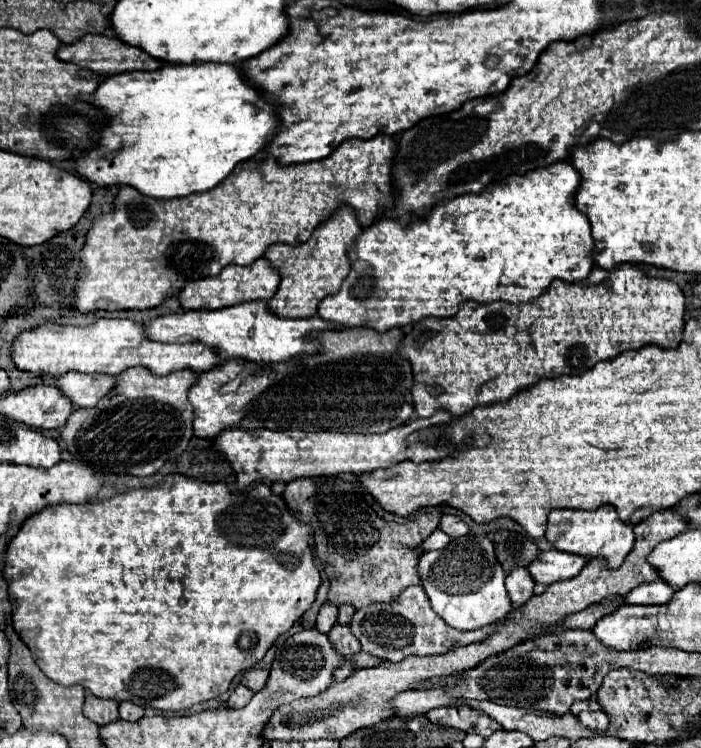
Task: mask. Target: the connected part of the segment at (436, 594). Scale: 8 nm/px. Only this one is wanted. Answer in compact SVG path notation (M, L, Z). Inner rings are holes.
M487 536L453 538L447 548L425 552L419 558L421 586L431 608L451 628L477 630L499 622L509 614L509 596L505 590L505 572L495 558L493 544Z

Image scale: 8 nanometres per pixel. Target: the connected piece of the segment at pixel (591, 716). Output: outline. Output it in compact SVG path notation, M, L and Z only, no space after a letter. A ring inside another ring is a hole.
M599 710L599 712L581 712L579 720L581 720L583 726L587 726L591 730L597 730L597 732L605 732L607 724L609 724L607 714L603 710Z

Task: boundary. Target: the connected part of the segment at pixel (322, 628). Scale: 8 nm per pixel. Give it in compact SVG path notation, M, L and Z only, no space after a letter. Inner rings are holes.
M323 604L319 610L319 616L317 616L317 622L315 622L315 630L327 634L335 622L337 622L337 606Z

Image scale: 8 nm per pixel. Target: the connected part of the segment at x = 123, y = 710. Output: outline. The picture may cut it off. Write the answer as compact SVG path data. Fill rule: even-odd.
M121 702L119 704L119 716L123 718L123 720L139 720L139 718L143 718L143 714L145 714L145 710L143 708L139 708L137 704L131 704L131 702Z

